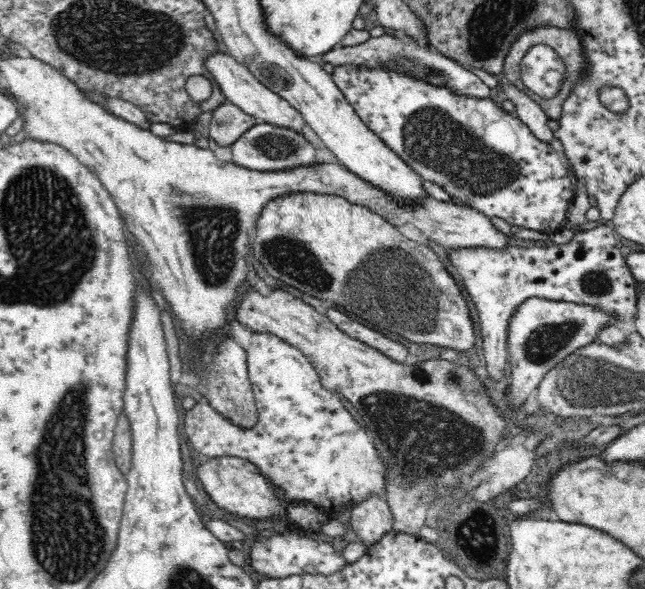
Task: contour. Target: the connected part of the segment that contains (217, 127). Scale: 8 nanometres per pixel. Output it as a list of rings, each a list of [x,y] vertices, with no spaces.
[[[226,102],[214,109],[209,124],[209,138],[220,147],[232,146],[258,121],[255,116]]]

